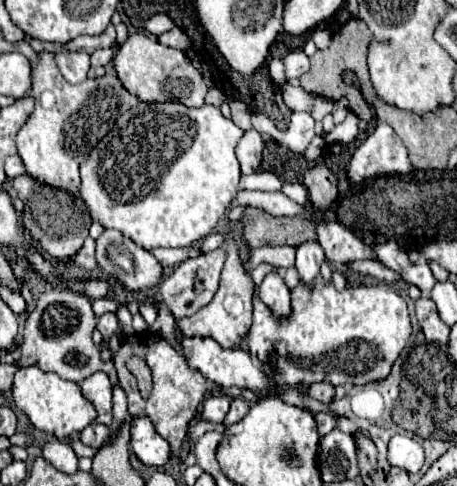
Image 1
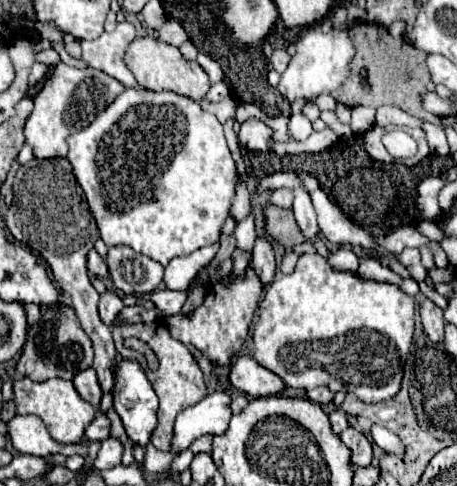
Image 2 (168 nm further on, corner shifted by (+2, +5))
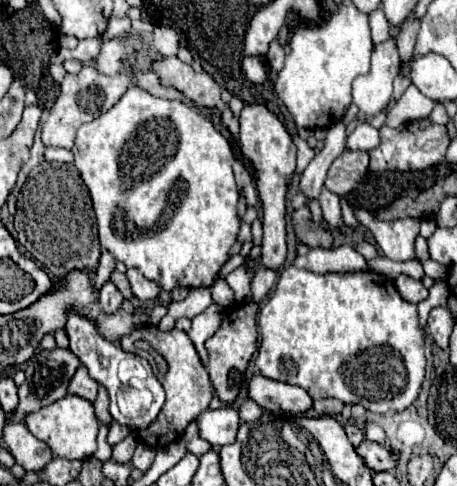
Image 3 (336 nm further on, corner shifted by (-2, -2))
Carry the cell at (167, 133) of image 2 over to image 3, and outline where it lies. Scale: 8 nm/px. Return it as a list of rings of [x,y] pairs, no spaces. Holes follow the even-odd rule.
[[[132,84],[128,88],[128,92],[118,100],[118,104],[114,104],[106,114],[98,116],[96,120],[92,120],[88,124],[82,124],[78,128],[78,136],[76,136],[76,144],[74,144],[72,152],[74,152],[74,164],[80,170],[82,180],[88,186],[90,196],[92,196],[102,248],[110,250],[114,254],[114,258],[124,262],[128,268],[138,268],[148,280],[160,284],[162,290],[166,290],[166,292],[170,292],[176,286],[182,286],[182,288],[208,288],[208,286],[214,284],[214,280],[218,278],[220,268],[230,258],[228,252],[230,252],[232,244],[238,238],[238,230],[240,230],[242,220],[238,216],[238,188],[236,188],[234,172],[232,172],[232,164],[234,164],[232,148],[230,148],[228,140],[214,128],[214,124],[206,116],[198,114],[194,108],[186,106],[180,100],[158,98],[158,96],[152,96],[150,92],[142,90],[140,86]]]

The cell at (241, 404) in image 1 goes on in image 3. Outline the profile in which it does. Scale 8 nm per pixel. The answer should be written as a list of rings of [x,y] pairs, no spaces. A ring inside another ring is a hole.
[[[246,400],[246,402],[242,404],[242,408],[240,408],[240,420],[242,420],[242,422],[254,422],[254,420],[258,420],[262,414],[264,414],[262,406],[258,406],[254,400]]]

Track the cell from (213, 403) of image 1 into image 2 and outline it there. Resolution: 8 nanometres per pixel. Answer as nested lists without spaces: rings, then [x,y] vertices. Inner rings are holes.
[[[214,391],[176,417],[172,451],[184,451],[200,435],[220,435],[230,421],[230,395]]]

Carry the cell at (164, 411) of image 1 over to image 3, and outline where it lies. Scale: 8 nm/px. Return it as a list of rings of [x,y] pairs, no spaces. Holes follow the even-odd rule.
[[[144,326],[144,328],[138,328],[130,338],[132,338],[132,342],[136,342],[136,340],[150,342],[150,346],[160,356],[164,356],[168,366],[170,366],[170,370],[162,376],[162,386],[164,386],[164,392],[166,392],[166,402],[164,402],[158,418],[148,428],[138,430],[140,442],[144,442],[144,444],[148,444],[150,448],[156,448],[156,450],[158,448],[166,448],[168,444],[176,442],[182,436],[184,428],[196,416],[200,416],[208,408],[210,400],[214,398],[212,382],[208,378],[206,368],[200,362],[200,356],[196,352],[192,340],[188,338],[188,334],[184,330],[174,328],[170,332],[160,332],[156,326]]]

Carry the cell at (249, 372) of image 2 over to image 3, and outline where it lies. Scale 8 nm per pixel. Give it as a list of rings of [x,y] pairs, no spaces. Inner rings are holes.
[[[260,374],[250,380],[248,394],[264,410],[270,410],[274,414],[278,414],[278,412],[304,414],[308,408],[312,408],[312,398],[304,388],[290,386],[290,384],[276,382],[276,380],[268,380]]]

